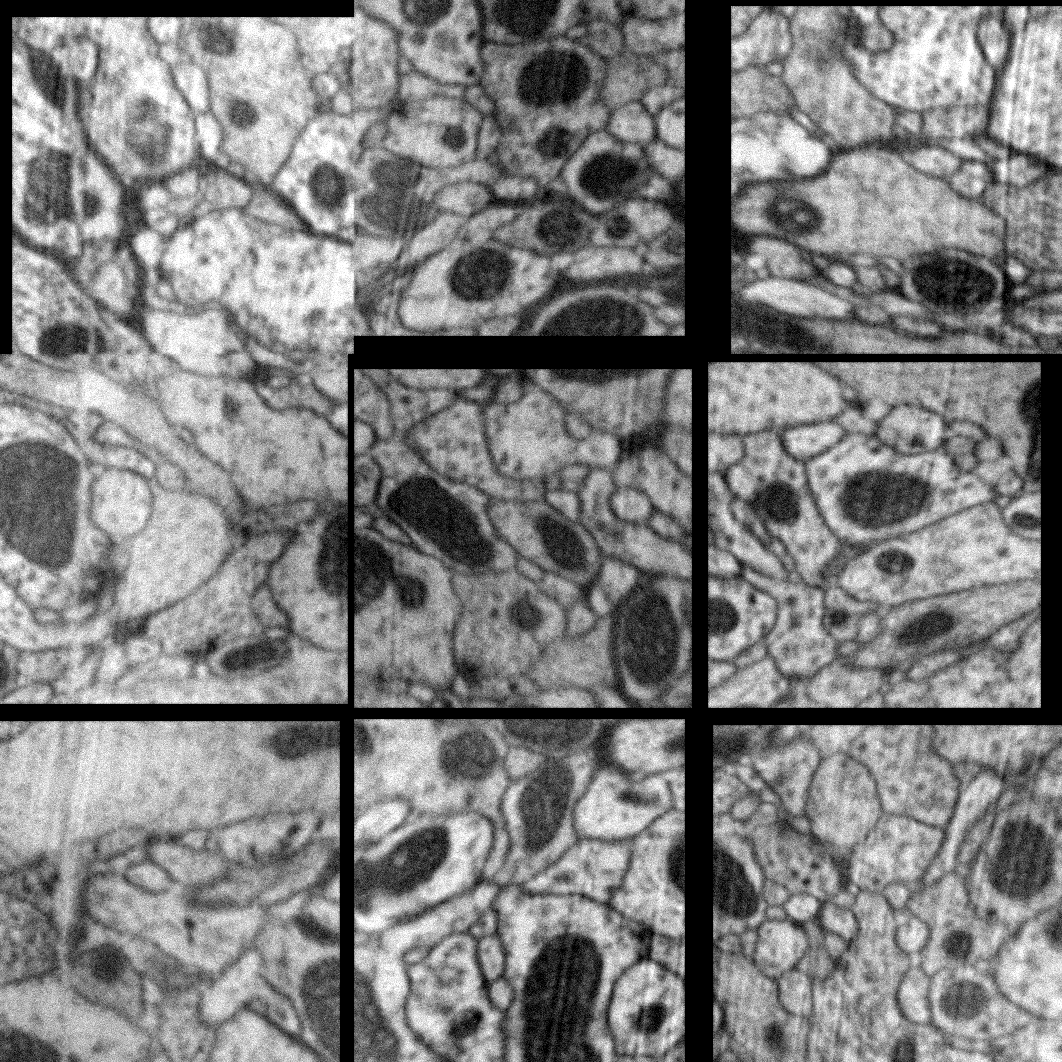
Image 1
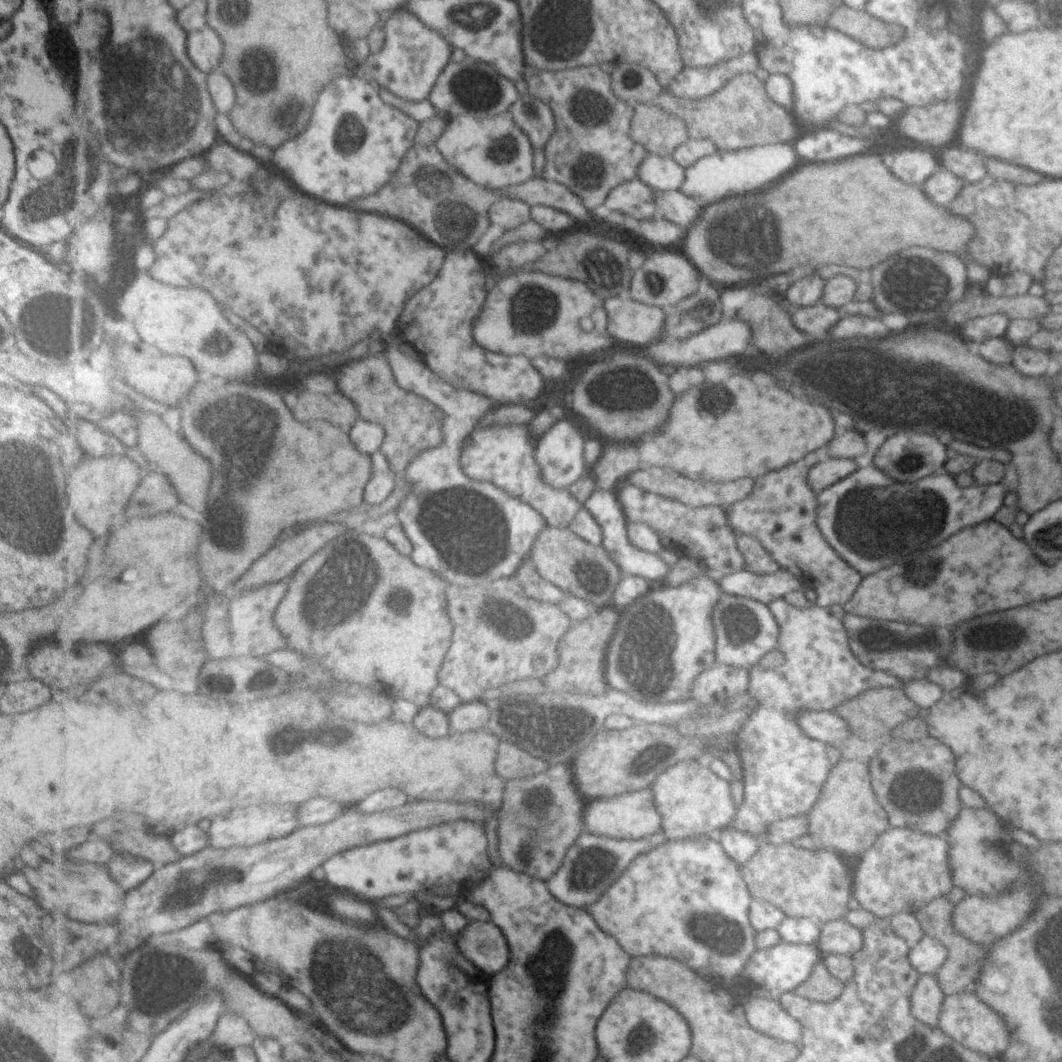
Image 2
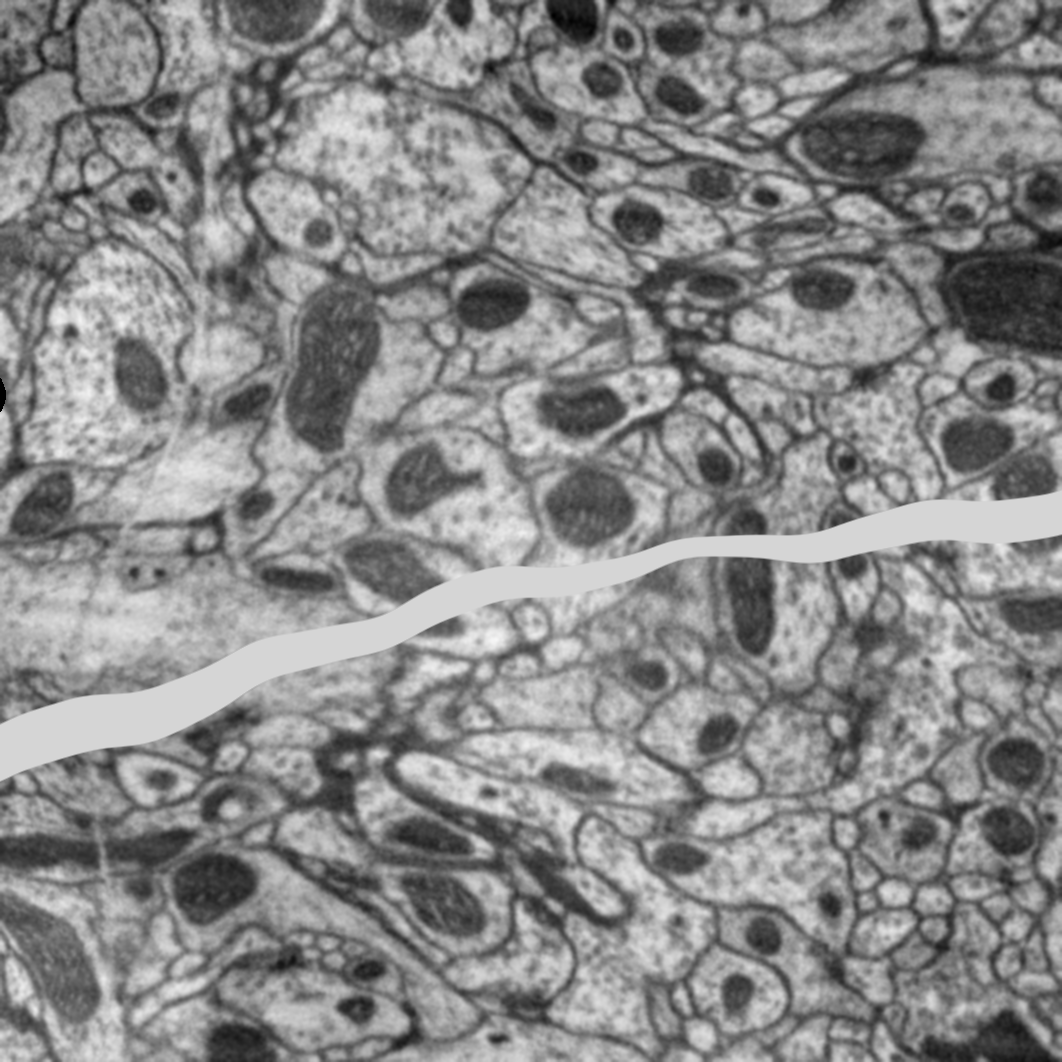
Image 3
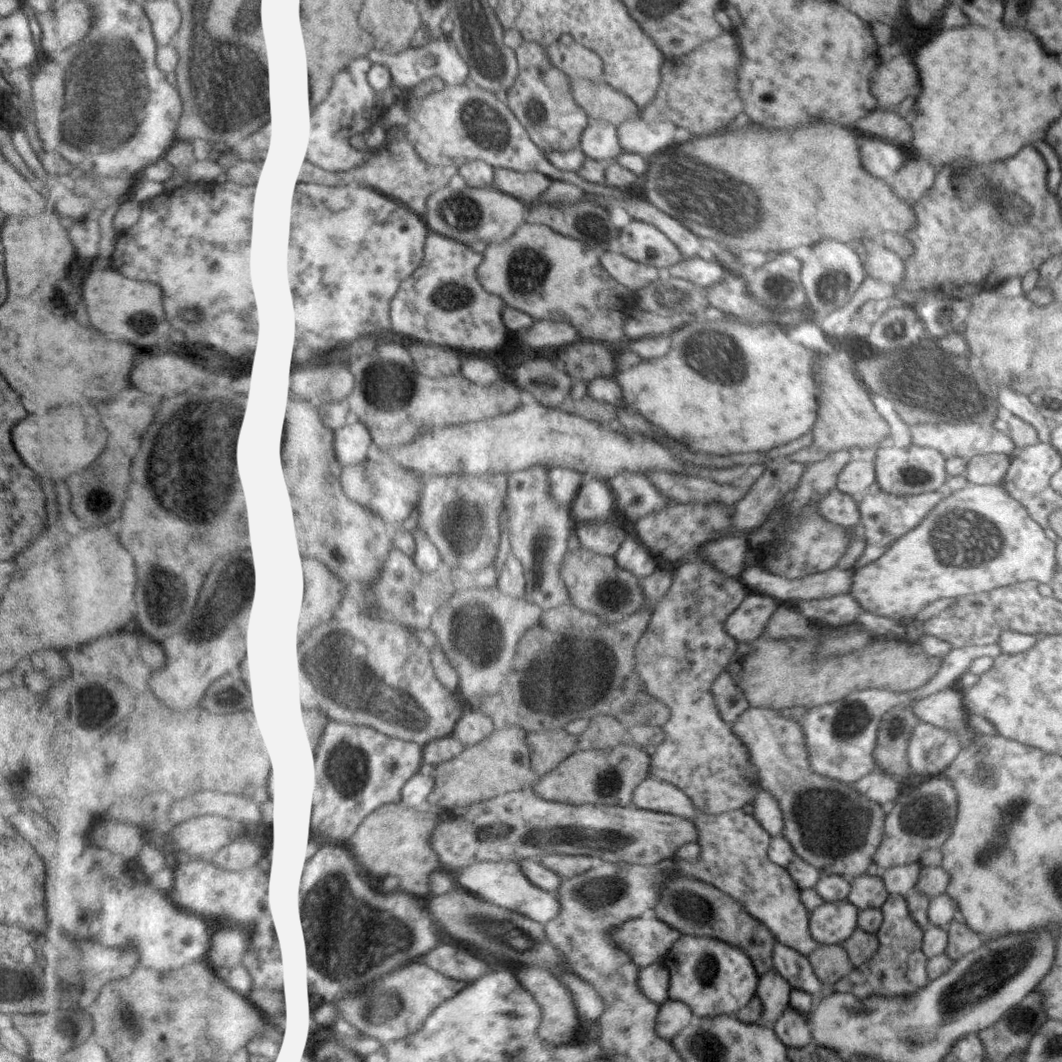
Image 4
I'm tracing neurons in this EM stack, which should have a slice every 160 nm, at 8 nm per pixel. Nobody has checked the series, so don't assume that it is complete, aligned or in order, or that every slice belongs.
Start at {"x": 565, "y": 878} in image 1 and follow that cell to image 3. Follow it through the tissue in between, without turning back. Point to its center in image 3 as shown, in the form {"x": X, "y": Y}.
{"x": 916, "y": 722}

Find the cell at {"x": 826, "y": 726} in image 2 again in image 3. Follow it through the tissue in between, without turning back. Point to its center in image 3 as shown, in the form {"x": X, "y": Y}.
{"x": 977, "y": 717}

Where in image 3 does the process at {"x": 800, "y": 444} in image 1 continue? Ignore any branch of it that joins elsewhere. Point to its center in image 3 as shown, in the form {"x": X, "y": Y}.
{"x": 935, "y": 388}

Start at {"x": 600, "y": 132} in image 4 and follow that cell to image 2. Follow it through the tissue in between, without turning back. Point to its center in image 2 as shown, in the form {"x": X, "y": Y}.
{"x": 665, "y": 174}

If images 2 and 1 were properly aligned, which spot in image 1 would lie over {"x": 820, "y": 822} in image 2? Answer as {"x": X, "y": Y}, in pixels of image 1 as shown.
{"x": 823, "y": 806}

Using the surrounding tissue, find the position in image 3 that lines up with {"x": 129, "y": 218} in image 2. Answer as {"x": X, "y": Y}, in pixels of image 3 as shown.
{"x": 261, "y": 101}

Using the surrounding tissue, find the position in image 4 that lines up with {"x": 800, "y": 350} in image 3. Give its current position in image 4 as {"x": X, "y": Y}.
{"x": 702, "y": 442}

